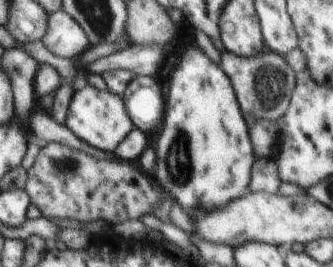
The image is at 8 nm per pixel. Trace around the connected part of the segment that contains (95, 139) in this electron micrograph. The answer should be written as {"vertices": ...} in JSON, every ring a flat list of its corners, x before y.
{"vertices":[[92,85,77,90,67,110,64,125,80,140,102,152,113,153,135,127,128,116,123,97,109,90,98,90]]}

